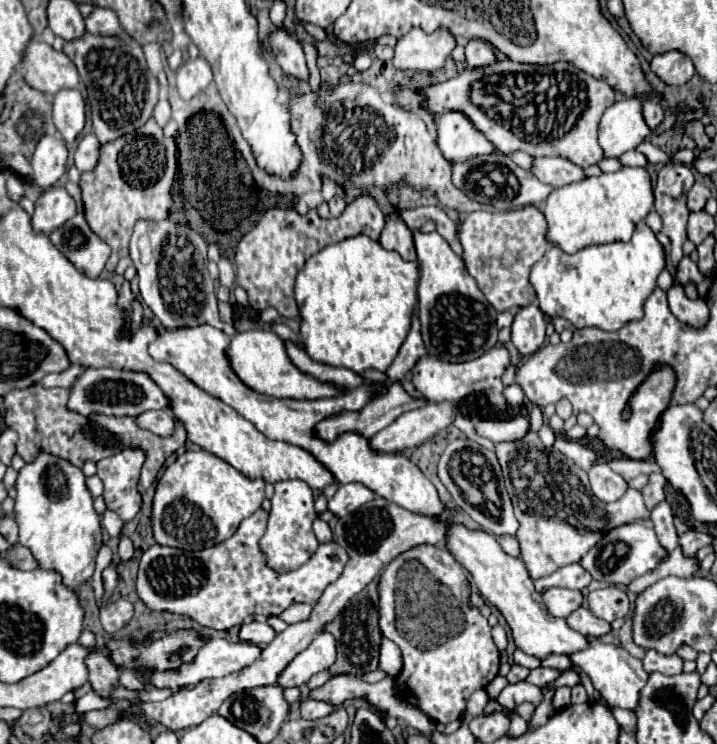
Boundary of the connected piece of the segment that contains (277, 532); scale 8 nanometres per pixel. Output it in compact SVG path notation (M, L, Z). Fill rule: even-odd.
M284 481L276 483L276 493L272 497L272 509L266 525L266 533L260 539L260 551L266 559L266 565L276 573L288 573L302 567L312 553L318 549L318 539L312 531L312 521L316 519L314 513L314 497L312 489L304 481Z

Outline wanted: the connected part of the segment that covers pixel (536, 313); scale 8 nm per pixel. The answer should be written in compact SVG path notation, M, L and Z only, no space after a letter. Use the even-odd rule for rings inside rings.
M528 305L516 311L512 323L512 343L522 357L528 357L544 343L544 313L536 305Z

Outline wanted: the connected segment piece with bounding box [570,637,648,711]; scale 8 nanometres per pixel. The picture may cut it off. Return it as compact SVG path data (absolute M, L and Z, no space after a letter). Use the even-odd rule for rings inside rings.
M588 637L590 647L584 651L578 651L576 655L570 655L572 663L578 665L594 683L594 689L600 691L602 699L606 701L606 705L610 709L628 709L628 711L636 711L638 703L640 703L640 691L648 681L648 673L642 669L642 661L632 657L626 649L622 649L620 645L614 643L602 643L596 637Z

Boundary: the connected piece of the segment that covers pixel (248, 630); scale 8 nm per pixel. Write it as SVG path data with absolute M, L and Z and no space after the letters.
M252 621L252 623L244 623L240 627L240 639L242 641L248 641L248 643L254 643L254 645L268 645L272 639L274 639L274 631L272 627L268 627L266 623L260 623L260 621Z

